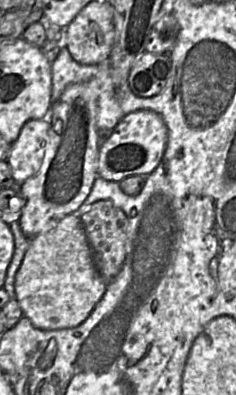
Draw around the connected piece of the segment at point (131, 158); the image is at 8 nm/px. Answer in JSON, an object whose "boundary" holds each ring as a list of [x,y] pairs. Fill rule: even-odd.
{"boundary":[[[138,110],[125,115],[99,147],[98,176],[118,183],[128,176],[149,176],[160,164],[167,141],[168,130],[158,113]]]}

